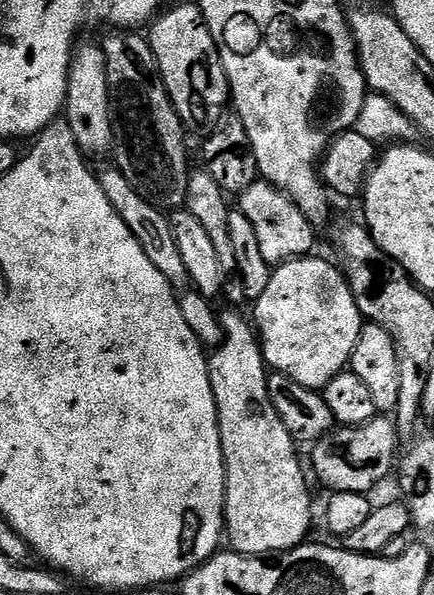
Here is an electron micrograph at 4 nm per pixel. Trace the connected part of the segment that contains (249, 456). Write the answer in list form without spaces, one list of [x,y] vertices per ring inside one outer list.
[[[231,311],[235,313],[223,313],[219,318],[219,322],[221,323],[221,327],[223,328],[223,341],[219,345],[219,348],[214,350],[210,354],[209,364],[211,366],[211,386],[213,387],[213,399],[217,403],[217,415],[219,416],[219,434],[221,435],[221,447],[223,448],[223,458],[225,459],[225,467],[227,468],[227,507],[225,510],[225,537],[229,542],[231,540],[230,548],[234,550],[234,552],[245,556],[245,557],[267,557],[268,555],[278,555],[281,553],[288,553],[290,549],[295,549],[298,545],[304,544],[308,540],[307,532],[311,529],[311,489],[307,486],[307,477],[308,474],[305,472],[305,465],[299,462],[299,453],[297,450],[297,442],[291,438],[289,435],[289,431],[285,431],[285,423],[281,423],[281,415],[277,415],[277,411],[273,411],[273,403],[269,403],[269,387],[267,386],[267,379],[269,376],[269,366],[266,361],[263,359],[263,346],[261,344],[260,334],[257,332],[256,326],[252,324],[250,320],[247,321],[245,318],[239,314],[239,311]]]

